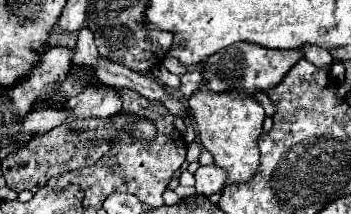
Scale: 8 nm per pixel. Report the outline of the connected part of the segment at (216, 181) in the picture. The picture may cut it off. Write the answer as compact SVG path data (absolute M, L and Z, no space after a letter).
M200 166L194 174L196 178L196 192L210 196L214 192L220 192L224 188L224 172L220 172L220 168L212 166Z

